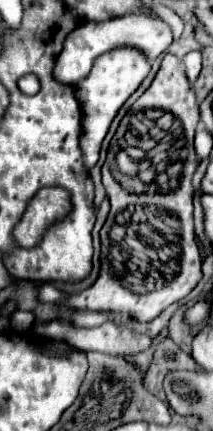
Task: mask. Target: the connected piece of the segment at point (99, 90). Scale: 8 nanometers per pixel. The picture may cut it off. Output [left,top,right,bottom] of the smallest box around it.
[74,48,150,172]

